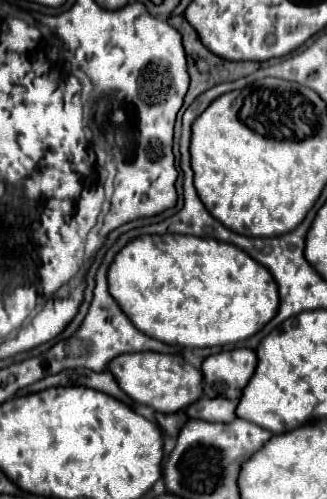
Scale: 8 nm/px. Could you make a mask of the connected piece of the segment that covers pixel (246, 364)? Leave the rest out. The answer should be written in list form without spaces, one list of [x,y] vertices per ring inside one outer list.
[[[236,348],[208,356],[202,364],[206,396],[224,396],[230,400],[238,400],[244,386],[252,378],[256,364],[256,352],[250,348]]]

